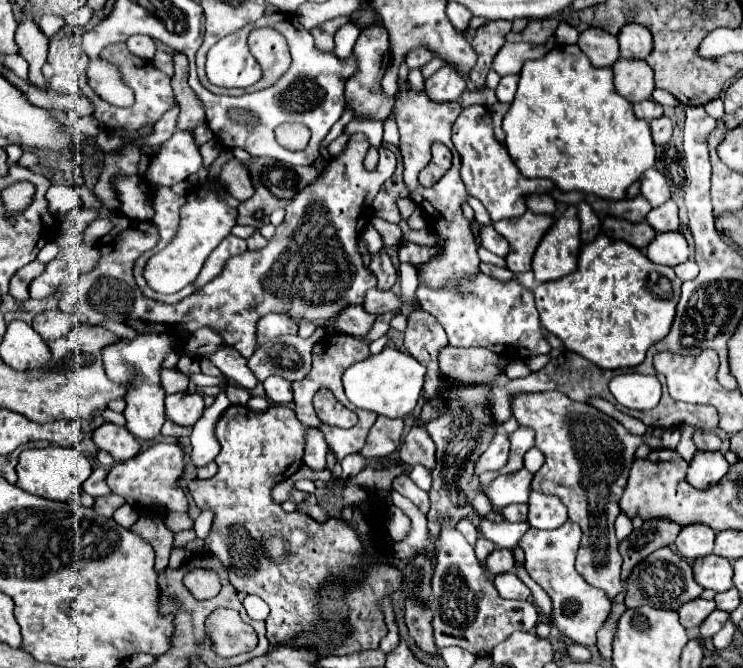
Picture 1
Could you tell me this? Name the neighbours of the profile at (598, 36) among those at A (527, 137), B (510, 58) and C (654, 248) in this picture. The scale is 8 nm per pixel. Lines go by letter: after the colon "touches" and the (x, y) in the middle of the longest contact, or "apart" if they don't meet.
A: touches (589, 59)
B: apart
C: apart

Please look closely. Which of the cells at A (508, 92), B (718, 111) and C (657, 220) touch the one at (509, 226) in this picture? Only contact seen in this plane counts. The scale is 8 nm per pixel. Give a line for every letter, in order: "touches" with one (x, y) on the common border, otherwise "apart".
A: apart
B: apart
C: apart

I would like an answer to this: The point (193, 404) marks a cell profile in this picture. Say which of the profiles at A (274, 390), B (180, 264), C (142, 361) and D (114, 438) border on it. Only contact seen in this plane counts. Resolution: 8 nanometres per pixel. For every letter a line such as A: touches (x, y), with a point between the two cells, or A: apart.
A: apart
B: apart
C: touches (164, 407)
D: apart

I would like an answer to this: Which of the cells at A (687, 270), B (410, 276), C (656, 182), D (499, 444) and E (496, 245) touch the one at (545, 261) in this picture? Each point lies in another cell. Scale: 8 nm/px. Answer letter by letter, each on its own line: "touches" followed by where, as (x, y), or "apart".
A: apart
B: apart
C: apart
D: apart
E: apart

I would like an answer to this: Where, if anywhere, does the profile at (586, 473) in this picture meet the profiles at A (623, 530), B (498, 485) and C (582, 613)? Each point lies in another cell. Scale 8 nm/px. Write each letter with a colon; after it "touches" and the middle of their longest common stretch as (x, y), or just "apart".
A: touches (614, 528)
B: touches (531, 482)
C: touches (576, 561)

